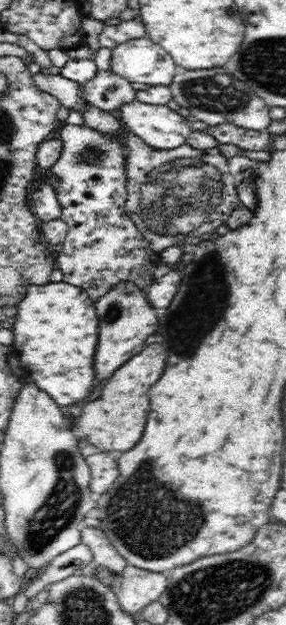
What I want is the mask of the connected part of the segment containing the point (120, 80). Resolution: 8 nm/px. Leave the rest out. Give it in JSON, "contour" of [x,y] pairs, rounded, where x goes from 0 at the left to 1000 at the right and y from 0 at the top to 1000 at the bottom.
{"contour":[[[346,112],[322,128],[301,130],[290,149],[339,174],[406,181],[420,171],[472,160],[476,146],[437,125],[392,114]]]}

